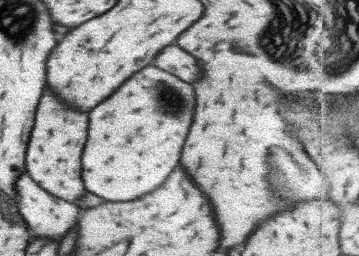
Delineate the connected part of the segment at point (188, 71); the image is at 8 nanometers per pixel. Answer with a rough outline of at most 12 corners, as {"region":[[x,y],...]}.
{"region":[[175,44],[161,48],[153,66],[193,82],[199,68]]}

